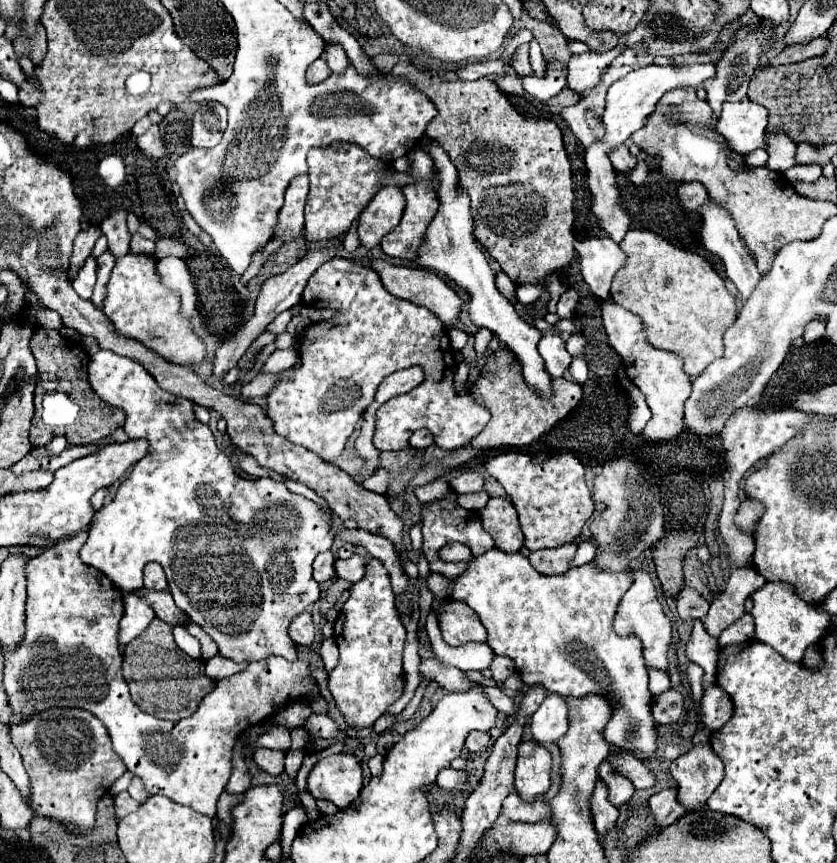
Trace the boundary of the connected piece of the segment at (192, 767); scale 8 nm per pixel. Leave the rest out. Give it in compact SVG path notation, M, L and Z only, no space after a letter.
M81 531L73 537L67 537L59 543L55 543L53 547L45 549L39 557L33 557L27 565L27 603L25 603L25 611L27 611L27 621L25 621L25 637L21 639L21 645L17 645L17 649L13 649L13 653L5 653L3 651L3 685L5 685L5 693L9 697L9 707L13 709L13 717L9 719L9 725L15 725L17 721L23 721L27 717L31 717L31 713L41 713L45 709L51 709L51 707L79 707L79 709L85 709L85 711L91 711L93 715L97 715L107 731L109 731L109 737L113 741L113 749L115 753L121 757L121 761L127 765L127 769L139 777L143 781L143 787L149 791L149 795L165 795L169 799L173 799L175 803L179 805L185 805L185 807L191 807L207 817L214 818L216 816L216 805L219 795L223 793L225 789L225 783L231 775L231 749L233 749L233 743L235 743L235 737L239 737L247 727L253 727L257 725L257 721L265 721L269 719L277 707L281 709L285 703L289 701L309 701L313 697L319 695L319 689L311 689L309 685L309 679L311 679L311 673L309 673L309 665L305 661L285 661L283 657L267 657L267 659L261 659L261 661L251 661L247 669L243 669L241 673L235 673L231 677L225 677L221 681L217 681L217 687L205 697L205 701L199 703L199 709L193 713L193 717L187 717L187 719L181 719L181 721L165 721L165 719L159 719L159 717L153 717L145 711L141 711L133 701L131 701L131 695L129 695L129 687L123 679L123 673L121 673L121 663L123 663L123 657L121 657L121 649L119 649L119 621L123 617L123 593L97 569L85 565L79 557L79 551L81 547L85 545L89 533L87 531Z

